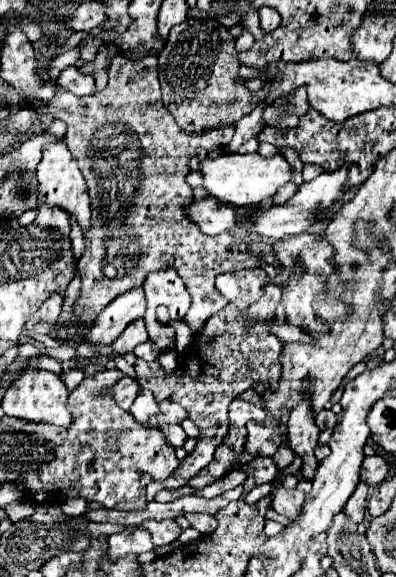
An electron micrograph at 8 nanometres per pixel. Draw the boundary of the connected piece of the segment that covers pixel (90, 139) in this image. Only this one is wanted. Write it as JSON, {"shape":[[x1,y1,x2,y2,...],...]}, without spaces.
{"shape":[[117,53,111,61,109,67,109,83,103,91,99,91,87,97,77,97,71,91,63,89,53,81,53,99,51,101,33,101,31,109,37,115,49,115,53,119,59,119,67,125,65,141,73,157,77,159,87,187,89,187,89,197,91,197,91,227,85,233,85,253,81,255,77,267,81,275,81,297,73,305,73,315,63,323,61,337,67,339,67,325,71,323,93,323,101,309,105,309,117,295,143,285,145,277,151,271,157,271,171,263,183,283,187,285,193,305,183,317,183,321,191,327,193,333,201,331,205,319,213,313,217,313,225,303,229,303,221,293,215,289,215,277,219,273,229,273,229,271,241,271,241,269,261,268,270,278,274,278,276,273,275,265,259,267,262,263,257,263,257,259,245,251,239,251,239,239,235,239,231,233,224,231,216,236,204,235,199,231,199,227,187,217,185,213,185,203,193,199,193,189,187,185,187,175,191,173,189,161,197,157,199,149,215,151,215,149,225,149,235,133,233,125,223,125,219,123,217,127,205,127,205,131,191,135,185,133,173,119,173,115,165,109,161,103,161,87,159,87,159,73,157,73,157,57,147,55,141,59,129,59,123,53]]}

